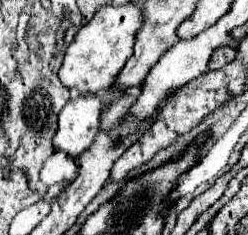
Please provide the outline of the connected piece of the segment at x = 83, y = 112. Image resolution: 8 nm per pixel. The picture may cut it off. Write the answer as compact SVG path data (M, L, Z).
M75 97L59 113L59 129L53 137L53 147L71 157L83 153L99 129L101 97Z

